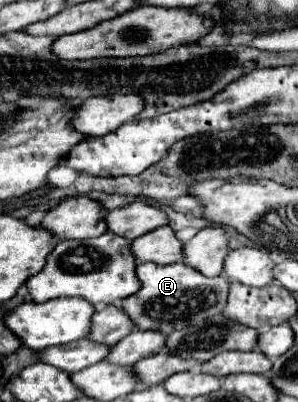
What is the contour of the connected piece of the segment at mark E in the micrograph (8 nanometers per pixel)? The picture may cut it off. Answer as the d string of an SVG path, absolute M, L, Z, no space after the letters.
M142 262L138 264L136 274L142 280L142 290L126 298L122 302L122 310L134 320L138 330L158 330L172 334L172 330L182 330L184 326L194 326L214 314L220 314L228 300L228 278L208 278L184 262L168 266Z

